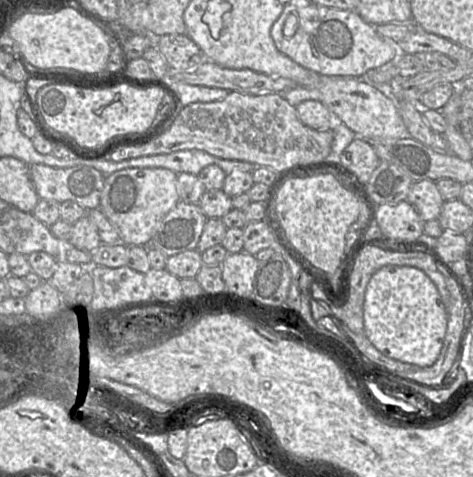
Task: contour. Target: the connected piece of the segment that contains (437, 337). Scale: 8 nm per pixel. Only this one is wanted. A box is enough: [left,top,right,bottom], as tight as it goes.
[363,266,447,367]

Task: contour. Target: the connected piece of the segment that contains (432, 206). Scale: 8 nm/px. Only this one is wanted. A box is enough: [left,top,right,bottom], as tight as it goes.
[406,179,445,222]

